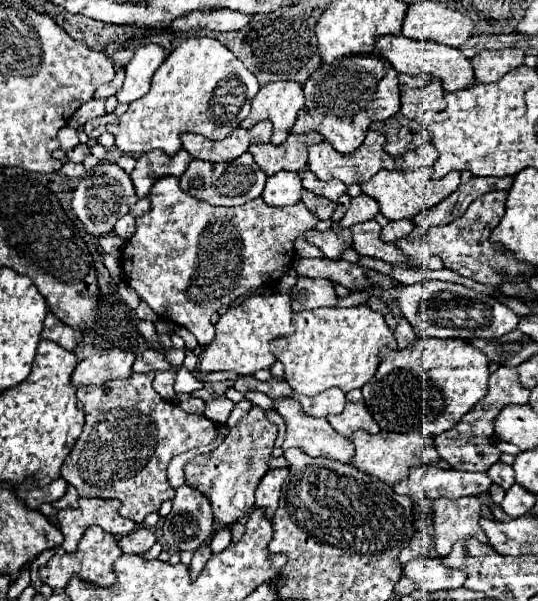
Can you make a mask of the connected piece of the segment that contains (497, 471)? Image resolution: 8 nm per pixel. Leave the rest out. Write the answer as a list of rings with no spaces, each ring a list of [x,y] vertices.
[[[494,463],[488,471],[486,471],[486,475],[496,483],[496,485],[500,485],[500,487],[504,487],[504,489],[510,489],[512,485],[514,485],[514,469],[512,469],[512,465],[506,465],[506,463]]]

